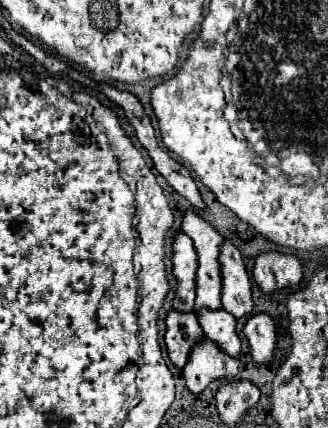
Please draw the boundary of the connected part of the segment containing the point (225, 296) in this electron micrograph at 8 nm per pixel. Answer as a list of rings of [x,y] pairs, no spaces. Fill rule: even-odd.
[[[232,242],[222,244],[222,308],[236,320],[252,314],[254,302],[250,276],[238,248]]]

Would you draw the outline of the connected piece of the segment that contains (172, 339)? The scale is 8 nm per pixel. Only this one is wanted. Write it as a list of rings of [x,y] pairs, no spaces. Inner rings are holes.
[[[170,310],[166,318],[166,348],[168,348],[168,358],[172,364],[182,370],[184,364],[188,362],[188,356],[192,348],[202,340],[202,328],[198,324],[198,318],[190,314],[180,314]]]

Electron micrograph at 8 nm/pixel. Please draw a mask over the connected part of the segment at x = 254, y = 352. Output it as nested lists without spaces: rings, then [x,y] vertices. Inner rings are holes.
[[[256,314],[252,316],[244,326],[244,336],[250,344],[250,356],[254,360],[254,366],[268,366],[274,360],[276,350],[276,326],[268,314]]]

